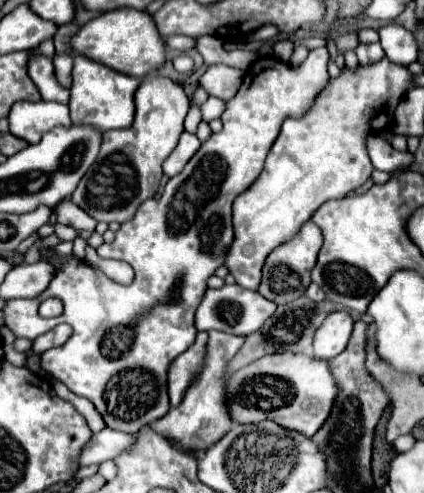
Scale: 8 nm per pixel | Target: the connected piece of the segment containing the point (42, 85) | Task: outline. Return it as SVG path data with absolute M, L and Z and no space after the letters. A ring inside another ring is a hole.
M36 52L30 54L28 76L38 86L40 94L42 94L42 100L52 100L52 102L60 102L60 104L68 102L68 98L70 98L68 90L58 86L56 78L54 78L52 58L48 58L44 54L36 54Z

